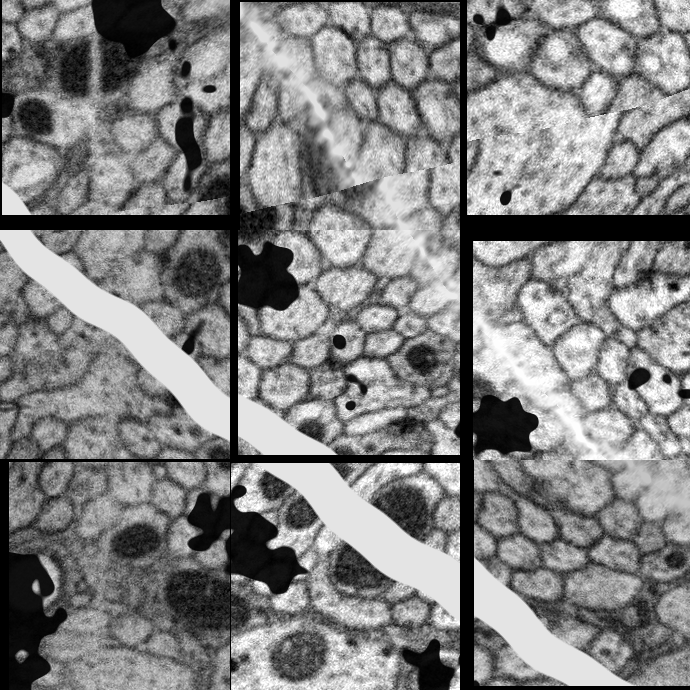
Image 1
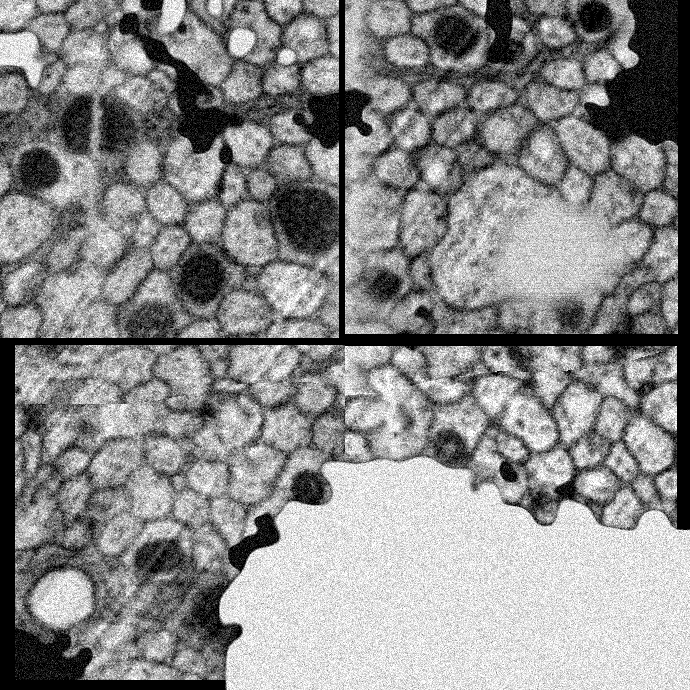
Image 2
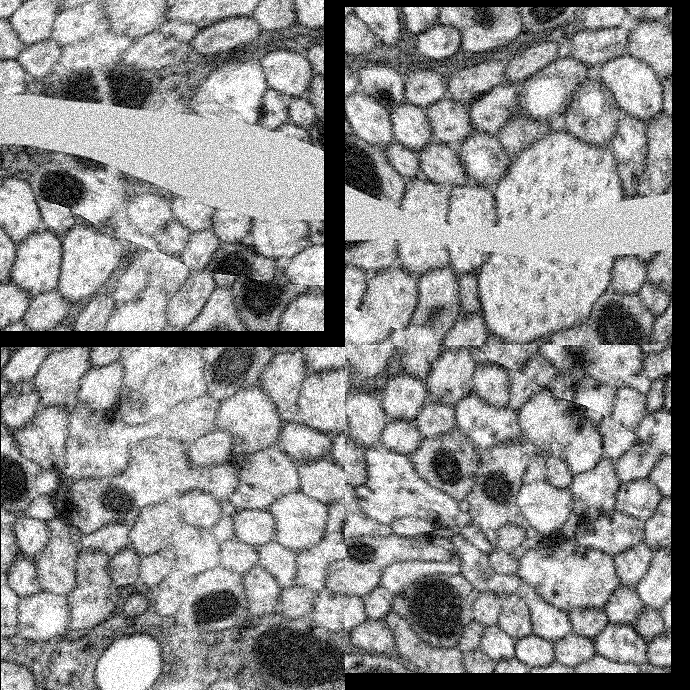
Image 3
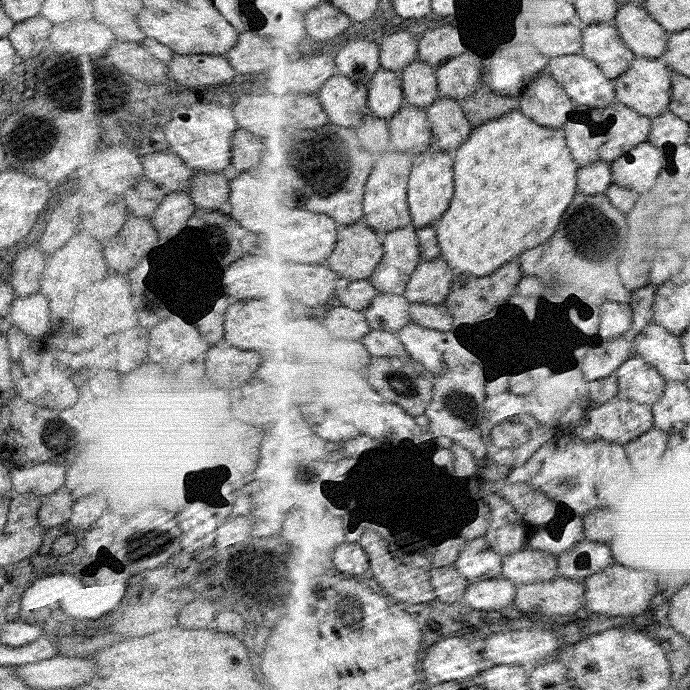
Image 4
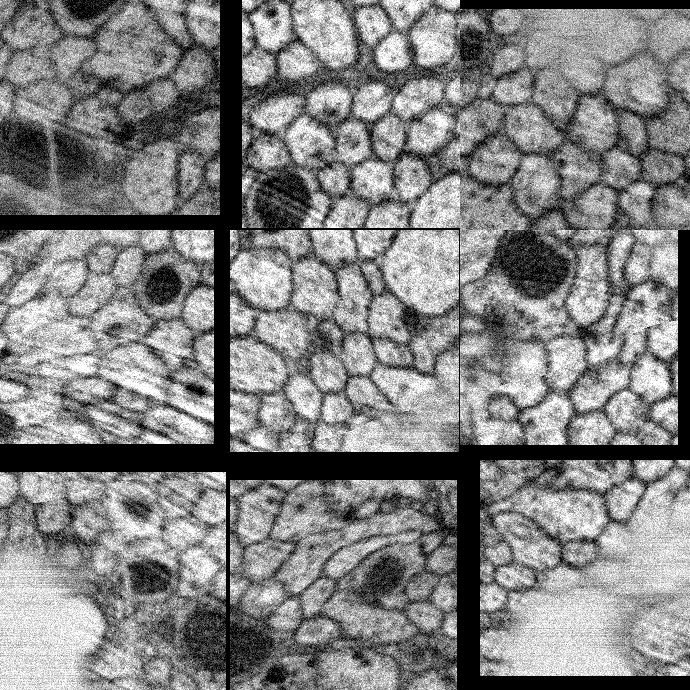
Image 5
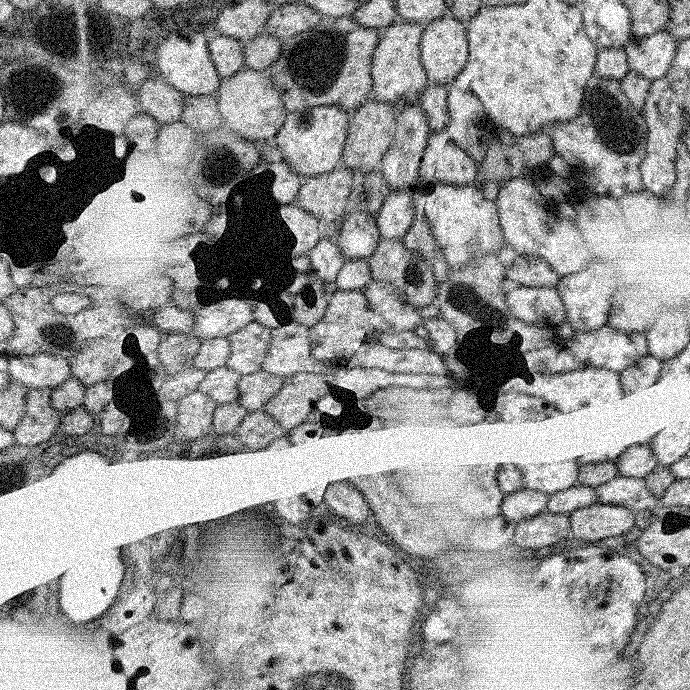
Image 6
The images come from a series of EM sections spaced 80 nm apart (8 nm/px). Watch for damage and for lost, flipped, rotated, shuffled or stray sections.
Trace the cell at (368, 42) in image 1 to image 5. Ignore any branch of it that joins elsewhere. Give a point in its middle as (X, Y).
(354, 142)

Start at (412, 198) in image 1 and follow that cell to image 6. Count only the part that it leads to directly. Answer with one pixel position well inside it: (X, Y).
(398, 59)

